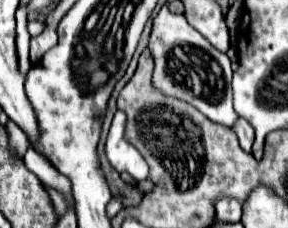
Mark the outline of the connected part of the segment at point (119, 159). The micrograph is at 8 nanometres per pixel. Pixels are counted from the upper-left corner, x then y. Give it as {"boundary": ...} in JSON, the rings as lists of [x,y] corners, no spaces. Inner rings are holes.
{"boundary":[[[117,110],[113,117],[113,123],[105,141],[105,155],[117,171],[129,171],[129,175],[133,175],[139,181],[145,181],[149,177],[147,163],[141,159],[139,151],[131,149],[131,145],[125,141],[125,113],[123,111]]]}

